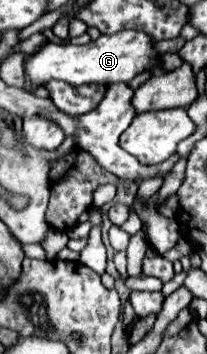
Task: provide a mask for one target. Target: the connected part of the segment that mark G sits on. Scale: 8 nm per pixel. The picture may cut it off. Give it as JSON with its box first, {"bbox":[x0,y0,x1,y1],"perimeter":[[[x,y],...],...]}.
{"bbox":[25,31,163,91],"perimeter":[[[119,31],[117,35],[101,35],[97,41],[91,41],[87,45],[55,45],[47,43],[41,51],[37,51],[25,65],[25,79],[27,79],[27,91],[33,91],[35,87],[47,83],[49,79],[61,79],[69,85],[83,85],[83,83],[129,83],[139,73],[153,73],[161,71],[163,61],[155,49],[153,39],[145,35],[143,31]]]}

